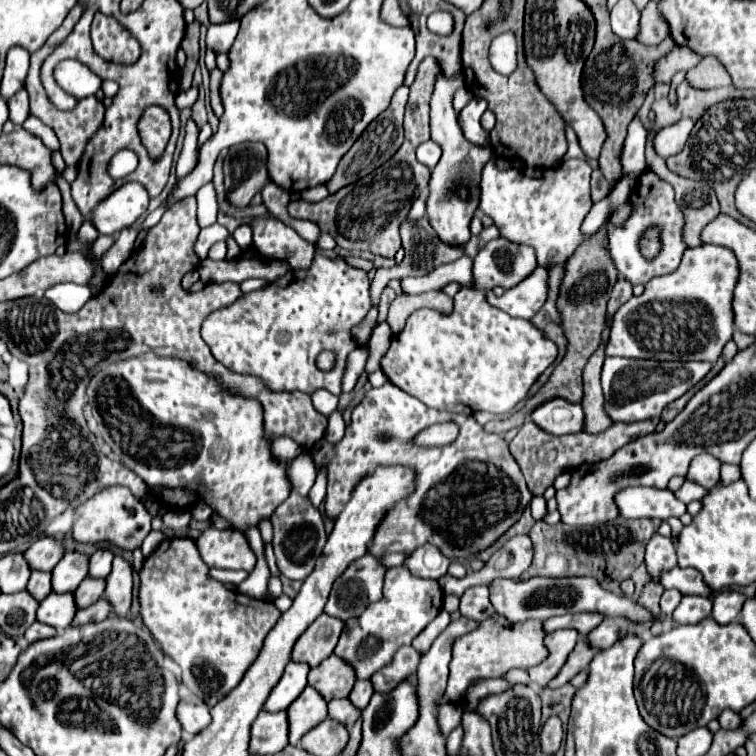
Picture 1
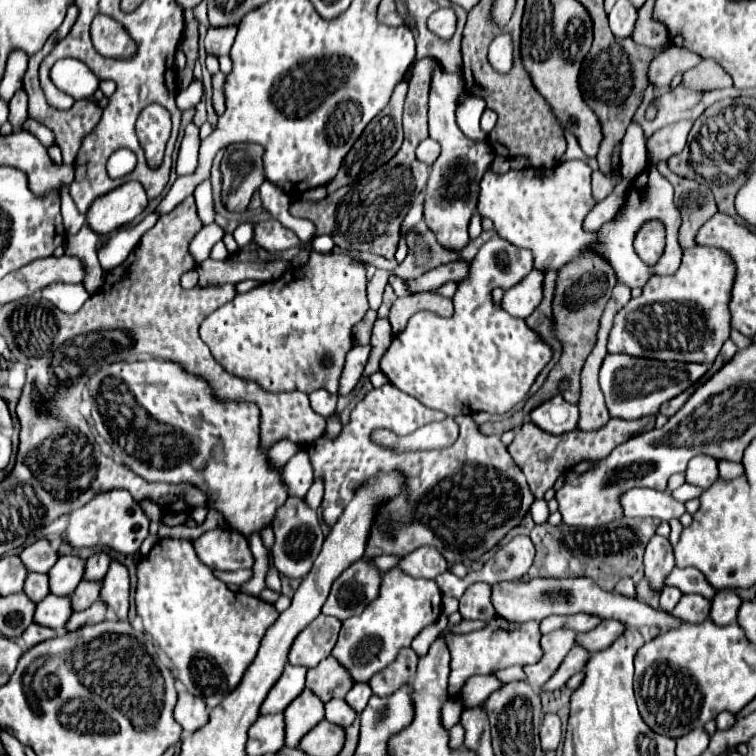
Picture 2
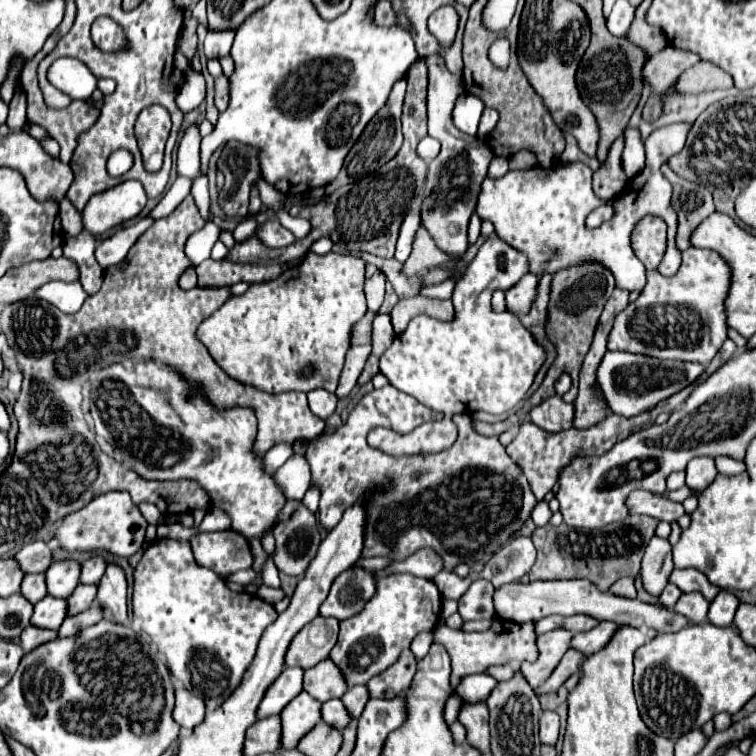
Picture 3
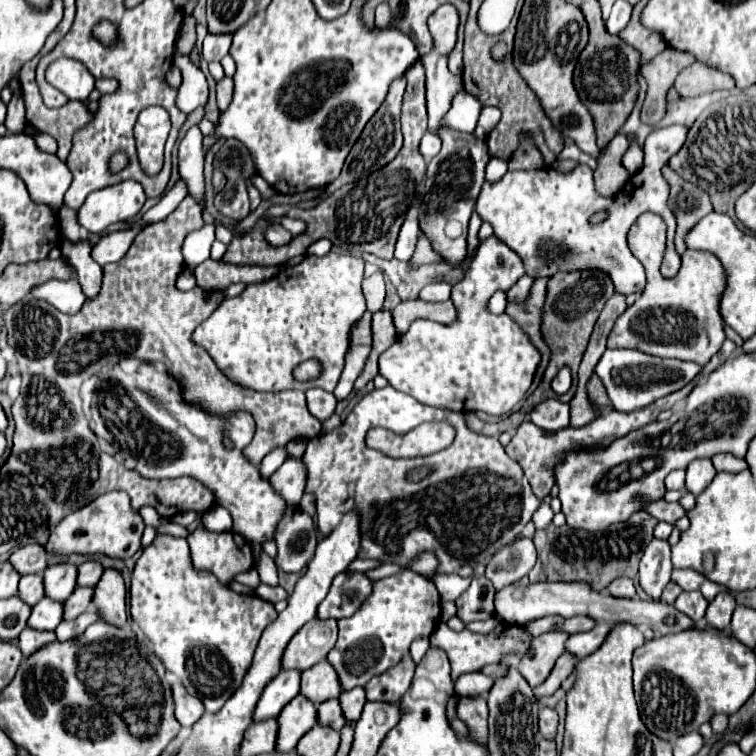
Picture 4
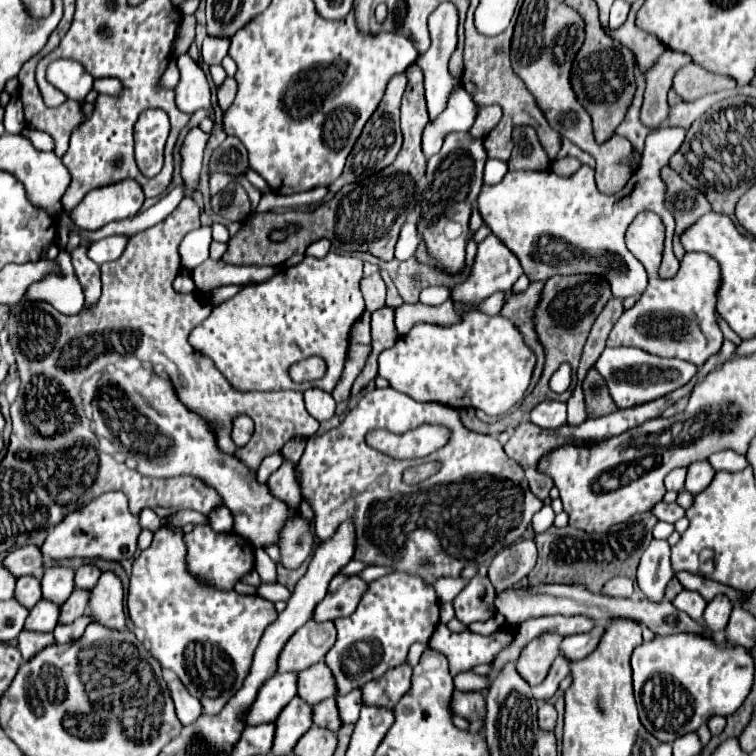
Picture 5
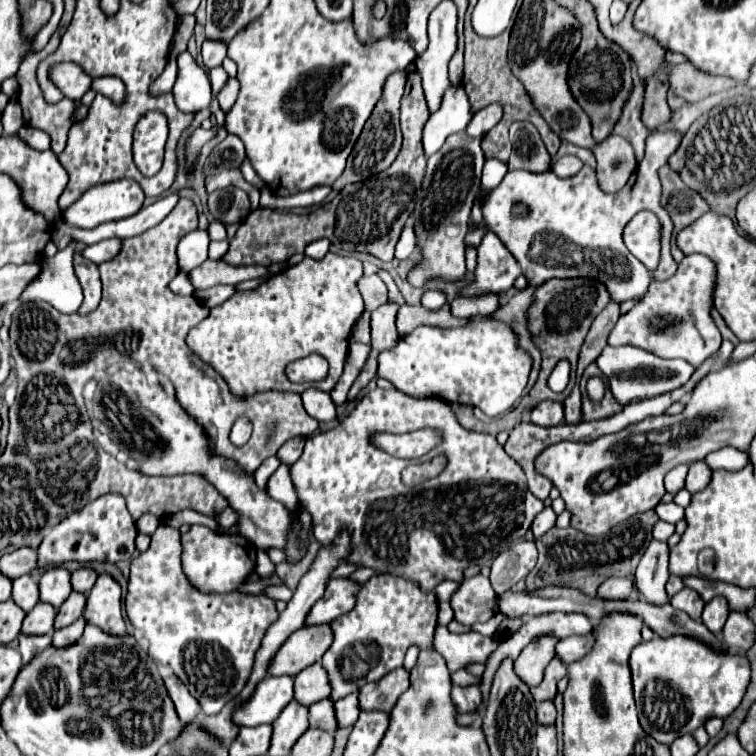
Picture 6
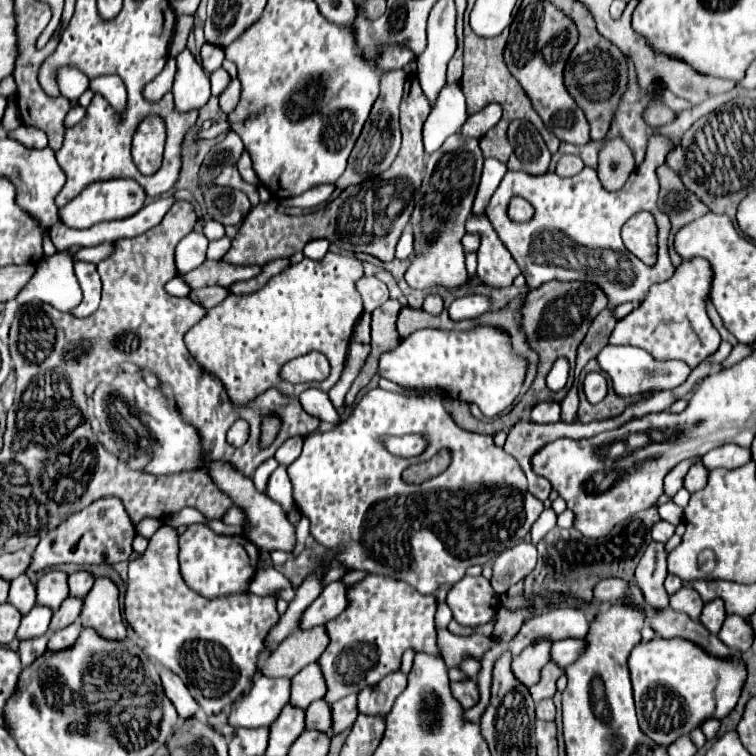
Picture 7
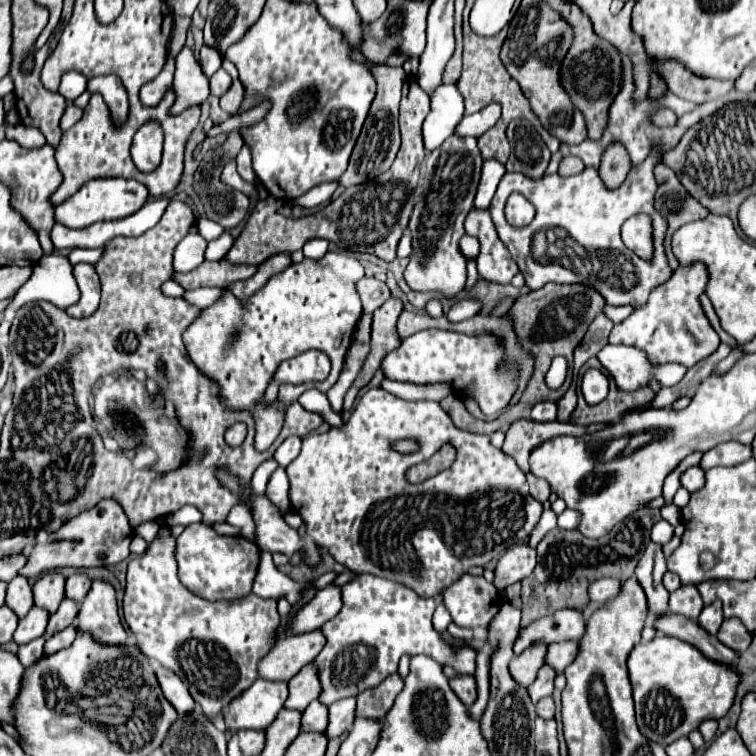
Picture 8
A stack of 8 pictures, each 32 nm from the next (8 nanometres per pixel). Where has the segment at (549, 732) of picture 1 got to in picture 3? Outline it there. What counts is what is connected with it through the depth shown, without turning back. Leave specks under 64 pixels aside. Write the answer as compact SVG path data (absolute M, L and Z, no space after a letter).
M544 710L540 716L540 740L544 744L556 744L558 728L560 728L558 714L552 710Z

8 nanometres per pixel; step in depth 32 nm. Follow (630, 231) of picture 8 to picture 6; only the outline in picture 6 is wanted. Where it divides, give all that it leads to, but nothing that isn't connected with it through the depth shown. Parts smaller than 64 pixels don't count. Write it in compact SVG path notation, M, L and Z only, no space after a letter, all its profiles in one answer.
M638 212L624 228L622 236L624 244L644 266L648 266L650 270L656 268L661 250L661 226L652 212Z

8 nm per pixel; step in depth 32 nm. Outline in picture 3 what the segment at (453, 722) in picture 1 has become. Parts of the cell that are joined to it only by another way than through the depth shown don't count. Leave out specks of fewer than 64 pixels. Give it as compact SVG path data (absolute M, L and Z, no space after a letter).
M452 694L446 702L446 708L444 708L444 720L446 724L452 724L456 718L458 718L458 710L460 710L460 704L462 704L462 698L458 694Z

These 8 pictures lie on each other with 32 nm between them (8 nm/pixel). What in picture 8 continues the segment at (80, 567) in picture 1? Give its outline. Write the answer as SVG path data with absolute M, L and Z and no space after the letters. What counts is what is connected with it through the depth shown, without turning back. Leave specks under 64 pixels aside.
M48 572L40 576L40 580L34 582L32 592L34 592L34 606L54 614L58 604L64 600L64 576L58 572Z

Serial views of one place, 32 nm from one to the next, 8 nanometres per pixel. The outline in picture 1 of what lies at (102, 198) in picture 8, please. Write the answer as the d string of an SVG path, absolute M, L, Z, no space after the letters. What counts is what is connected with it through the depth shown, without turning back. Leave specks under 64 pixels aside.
M126 182L116 192L100 200L90 212L90 222L100 234L116 234L132 226L148 208L148 192L142 184Z

